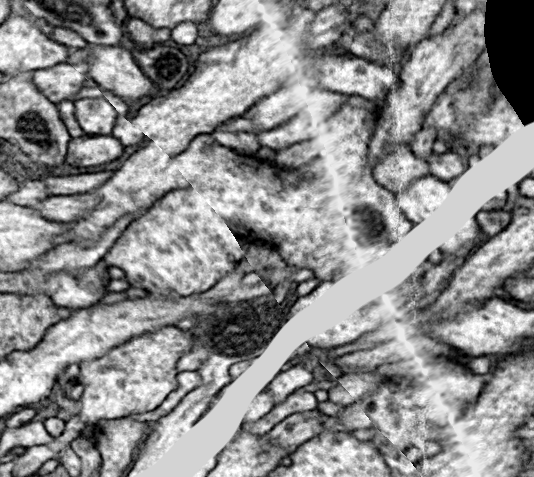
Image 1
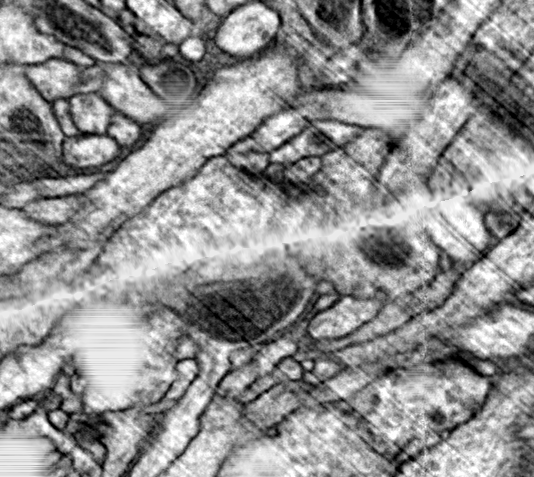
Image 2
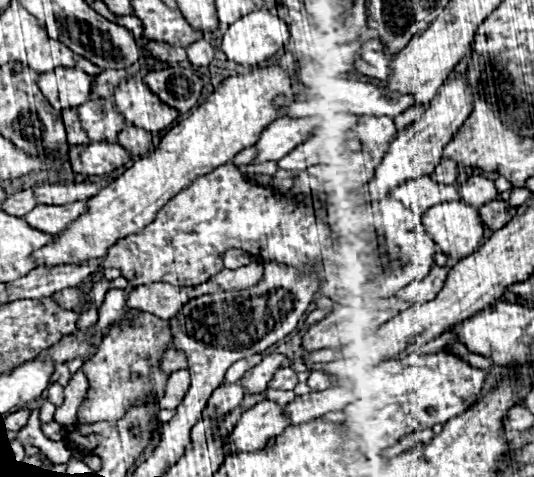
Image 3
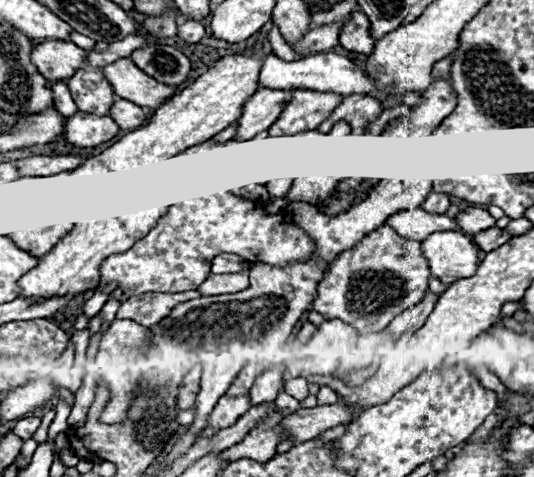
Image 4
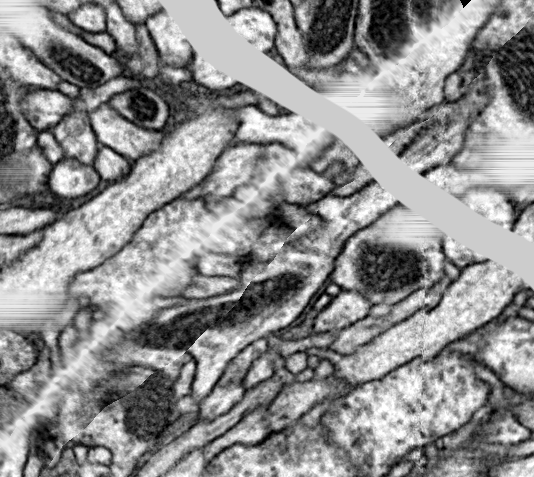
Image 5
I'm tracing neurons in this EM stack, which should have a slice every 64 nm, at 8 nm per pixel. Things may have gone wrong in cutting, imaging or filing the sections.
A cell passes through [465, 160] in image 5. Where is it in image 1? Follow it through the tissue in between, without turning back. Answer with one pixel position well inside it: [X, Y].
[421, 144]

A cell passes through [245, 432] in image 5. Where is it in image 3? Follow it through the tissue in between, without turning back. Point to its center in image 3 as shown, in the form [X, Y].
[265, 420]

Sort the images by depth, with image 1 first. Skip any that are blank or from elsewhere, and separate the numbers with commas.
1, 2, 3, 4, 5

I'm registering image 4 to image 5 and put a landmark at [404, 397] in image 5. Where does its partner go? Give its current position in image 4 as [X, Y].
[411, 416]

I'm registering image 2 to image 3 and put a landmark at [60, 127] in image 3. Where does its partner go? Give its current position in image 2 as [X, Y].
[53, 120]

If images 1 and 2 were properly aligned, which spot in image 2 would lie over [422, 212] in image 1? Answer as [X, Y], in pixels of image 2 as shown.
[448, 237]

